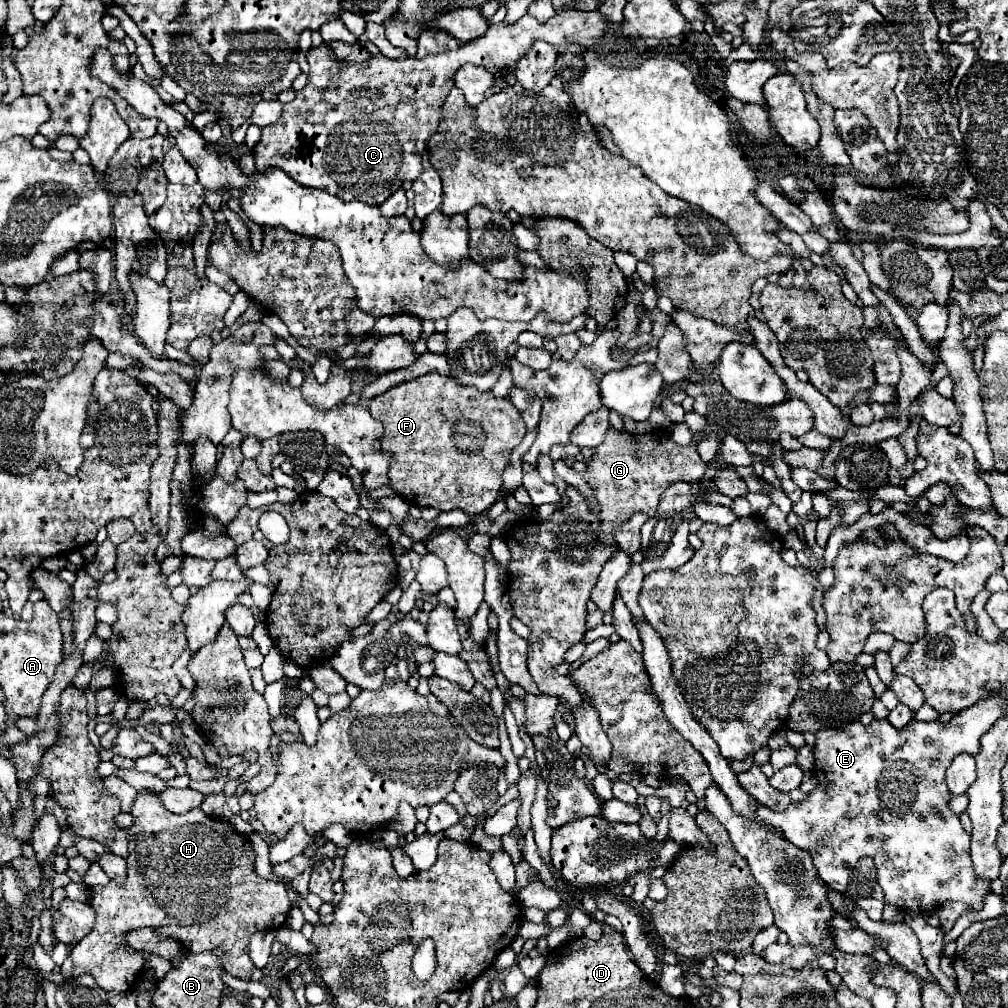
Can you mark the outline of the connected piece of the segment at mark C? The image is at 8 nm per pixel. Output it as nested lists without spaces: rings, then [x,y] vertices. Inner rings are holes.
[[[564,10],[544,24],[526,14],[514,24],[492,24],[480,40],[462,44],[462,48],[456,52],[424,56],[422,60],[390,60],[386,56],[372,56],[368,66],[340,66],[328,44],[310,48],[306,56],[310,64],[308,84],[300,92],[296,92],[296,98],[292,102],[284,104],[280,120],[262,130],[260,142],[252,148],[256,168],[260,172],[268,166],[282,168],[298,184],[324,188],[334,196],[340,196],[340,200],[344,202],[360,200],[372,206],[382,204],[392,192],[396,192],[396,188],[402,186],[402,182],[416,180],[416,176],[422,172],[422,152],[426,150],[426,142],[434,136],[440,124],[444,100],[454,86],[452,76],[462,64],[472,62],[496,74],[508,64],[520,60],[522,52],[528,52],[534,40],[544,40],[554,48],[568,48],[568,44],[576,44],[584,50],[590,50],[604,40],[608,24],[610,20],[598,10]]]

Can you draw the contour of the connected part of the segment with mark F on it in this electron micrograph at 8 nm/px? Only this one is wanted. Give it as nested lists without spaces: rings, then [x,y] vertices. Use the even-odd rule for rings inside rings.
[[[438,372],[372,398],[370,414],[384,424],[384,450],[394,454],[390,480],[398,494],[412,506],[432,506],[440,512],[458,508],[468,516],[486,512],[498,500],[508,456],[526,434],[512,402],[460,386]]]

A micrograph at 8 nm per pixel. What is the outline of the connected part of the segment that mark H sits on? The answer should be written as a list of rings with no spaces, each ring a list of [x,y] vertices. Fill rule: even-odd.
[[[142,790],[134,798],[130,814],[134,818],[134,824],[128,830],[128,880],[122,886],[110,880],[106,886],[92,888],[90,906],[96,912],[96,926],[70,952],[70,958],[74,962],[74,976],[88,974],[92,970],[92,976],[98,980],[98,984],[102,984],[104,992],[124,994],[132,990],[138,976],[142,974],[142,956],[124,952],[126,942],[122,940],[122,934],[132,928],[154,926],[166,936],[172,934],[172,938],[186,944],[188,952],[194,954],[212,950],[216,946],[224,948],[228,956],[224,958],[226,972],[234,978],[250,980],[254,968],[248,958],[248,938],[258,930],[272,930],[286,922],[286,916],[290,912],[286,884],[276,884],[260,878],[254,872],[254,852],[246,836],[238,834],[230,822],[206,816],[202,808],[194,808],[186,814],[174,814],[160,804],[154,790]]]

